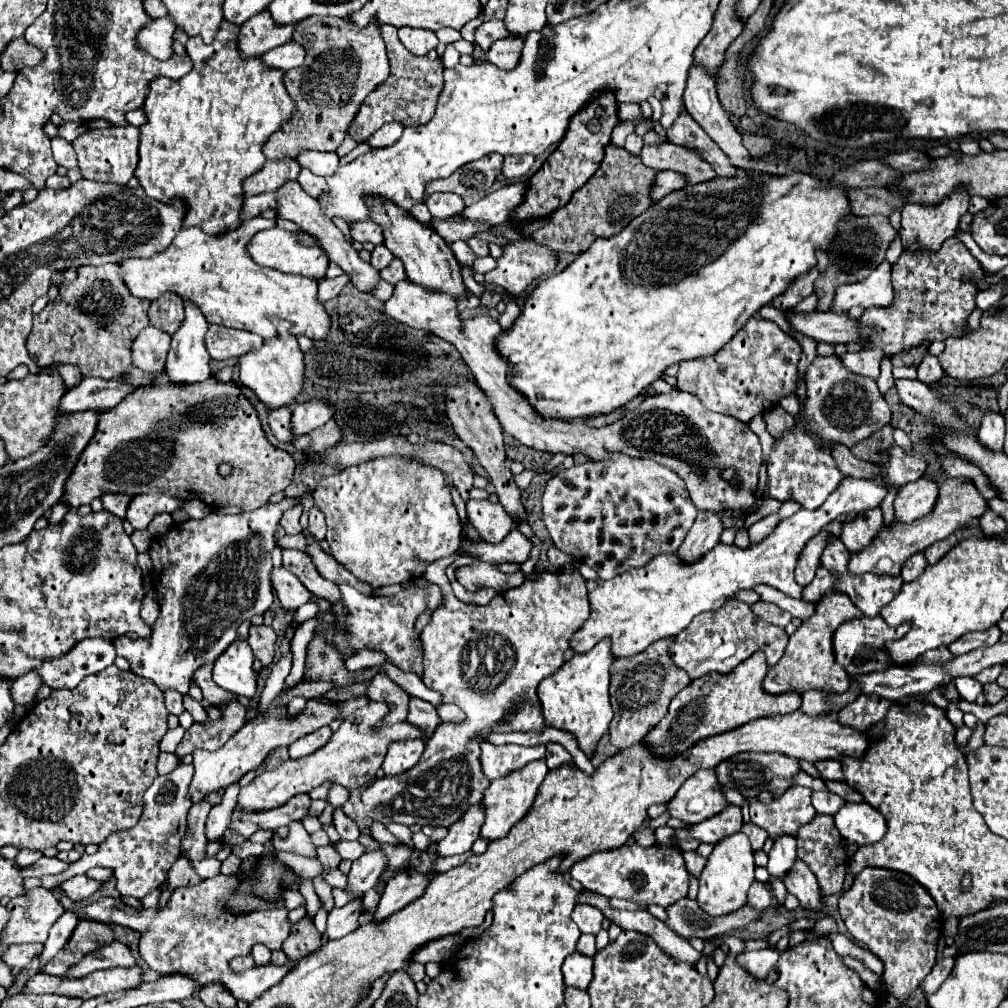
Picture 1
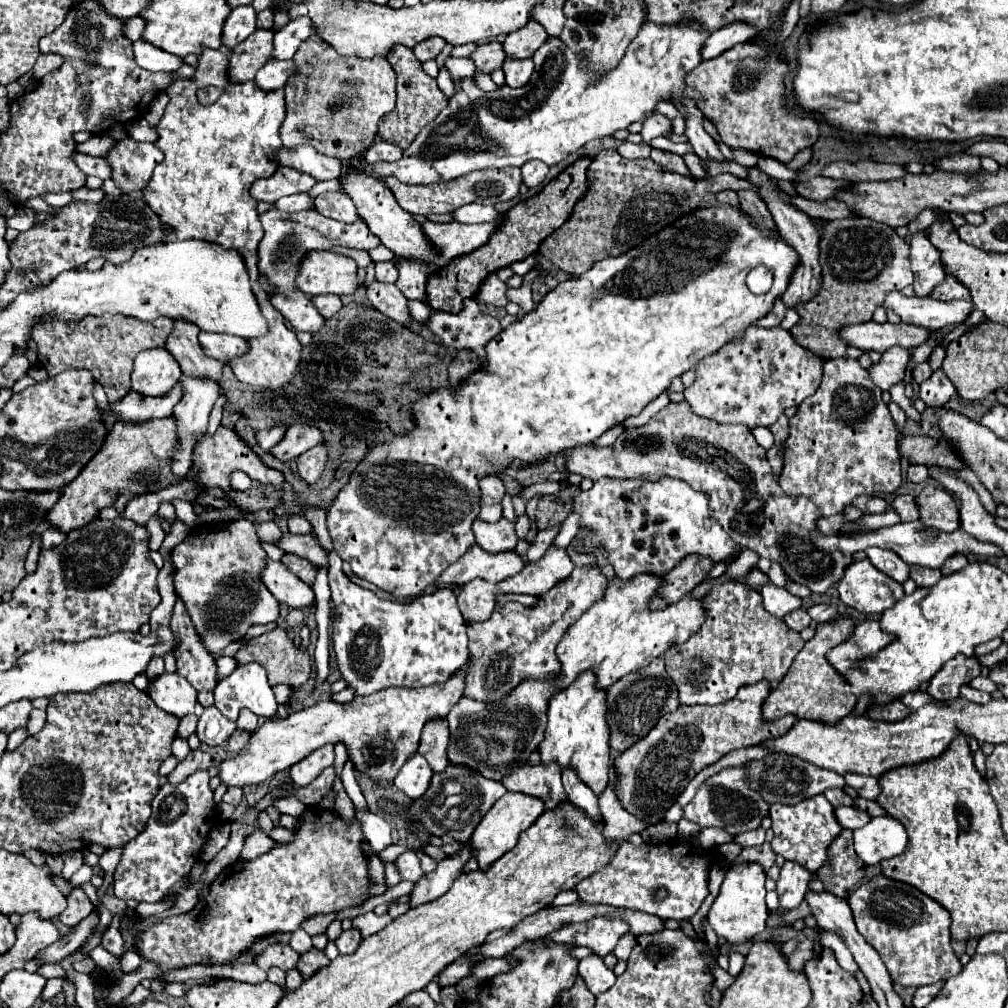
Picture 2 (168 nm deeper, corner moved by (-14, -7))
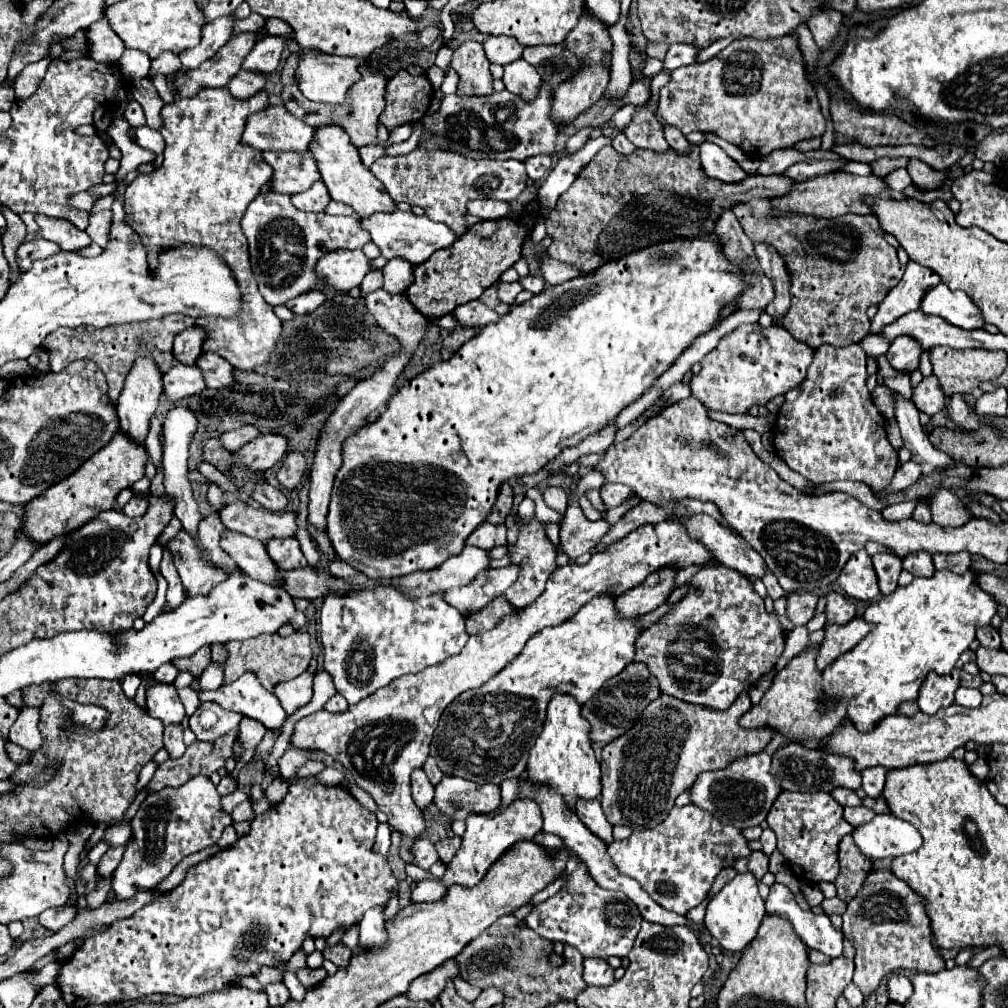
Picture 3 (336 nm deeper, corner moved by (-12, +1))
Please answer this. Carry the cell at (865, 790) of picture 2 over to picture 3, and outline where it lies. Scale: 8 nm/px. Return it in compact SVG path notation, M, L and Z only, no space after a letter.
M866 768L860 772L862 776L862 788L864 792L870 796L870 798L876 798L882 794L882 788L884 788L884 780L886 780L886 768Z

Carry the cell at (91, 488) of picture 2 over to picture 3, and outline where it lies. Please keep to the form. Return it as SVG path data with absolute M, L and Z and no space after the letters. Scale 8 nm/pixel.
M116 432L116 436L104 448L100 448L100 452L92 456L92 460L86 460L72 476L68 476L68 480L54 484L52 488L48 488L48 492L40 494L26 506L24 534L28 534L38 544L46 544L52 538L64 536L72 528L78 528L78 524L92 520L98 512L110 510L118 492L130 488L144 476L146 462L148 452L144 444L138 444L124 432Z

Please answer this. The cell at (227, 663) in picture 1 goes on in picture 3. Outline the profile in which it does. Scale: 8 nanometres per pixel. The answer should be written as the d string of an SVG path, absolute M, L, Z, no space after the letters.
M252 670L244 672L230 684L222 684L218 690L202 690L200 698L202 702L218 702L224 710L256 718L270 730L278 730L286 720L286 712L282 710L278 698L260 684L256 672Z

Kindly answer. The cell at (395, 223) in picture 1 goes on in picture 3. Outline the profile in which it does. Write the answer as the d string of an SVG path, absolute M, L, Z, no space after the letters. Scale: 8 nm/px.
M340 126L318 128L314 132L310 152L316 158L322 180L328 186L330 196L334 200L352 206L360 218L368 218L374 212L396 212L396 202L388 196L384 184L380 184L380 180L370 172L370 168L366 168L362 164L358 150L350 144L348 134L344 134L344 130Z

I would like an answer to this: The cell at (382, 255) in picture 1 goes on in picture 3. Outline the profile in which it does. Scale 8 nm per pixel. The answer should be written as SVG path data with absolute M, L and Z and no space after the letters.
M380 268L370 270L370 272L364 276L362 284L360 284L360 288L362 288L362 296L366 296L366 294L372 292L372 290L382 288L382 282L384 282L384 274L382 274L382 270L380 270Z

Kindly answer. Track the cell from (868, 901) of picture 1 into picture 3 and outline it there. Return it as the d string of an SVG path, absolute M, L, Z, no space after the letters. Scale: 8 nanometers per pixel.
M872 870L868 874L860 892L850 900L842 920L844 936L856 948L854 984L866 998L876 994L882 976L894 970L930 974L946 968L944 956L932 944L926 900L916 894L904 880L896 878L890 870Z

